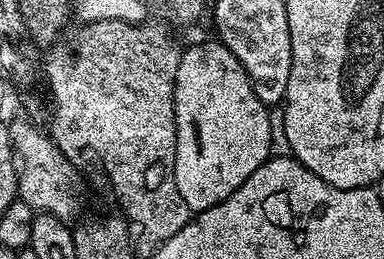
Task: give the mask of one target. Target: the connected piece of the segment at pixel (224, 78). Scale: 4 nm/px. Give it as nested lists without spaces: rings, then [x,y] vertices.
[[[198,43],[179,54],[174,82],[174,176],[176,189],[180,189],[180,197],[184,197],[191,212],[208,209],[236,193],[236,189],[240,189],[240,185],[244,185],[244,181],[248,181],[248,177],[252,177],[252,173],[271,158],[270,115],[266,111],[269,111],[267,104],[256,97],[244,65],[223,43]]]

